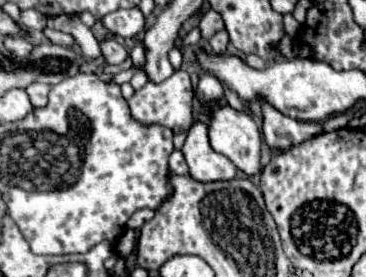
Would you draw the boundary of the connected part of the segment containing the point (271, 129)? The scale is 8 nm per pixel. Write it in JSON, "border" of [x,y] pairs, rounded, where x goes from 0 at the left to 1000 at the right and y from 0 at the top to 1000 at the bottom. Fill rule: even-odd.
{"border":[[[716,372],[716,408],[721,408],[721,451],[716,451],[721,509],[743,538],[743,552],[765,552],[776,538],[792,538],[798,523],[814,523],[880,480],[874,444],[836,451],[814,430],[760,408],[743,379]]]}

